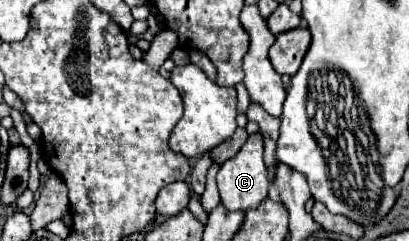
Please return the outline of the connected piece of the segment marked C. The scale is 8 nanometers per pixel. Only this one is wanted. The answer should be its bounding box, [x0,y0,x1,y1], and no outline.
[218,135,270,211]

